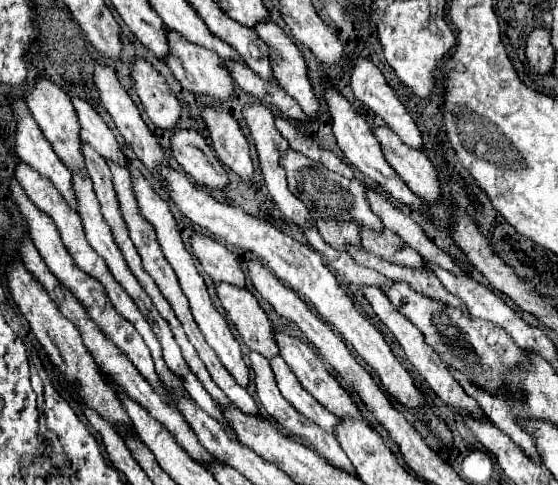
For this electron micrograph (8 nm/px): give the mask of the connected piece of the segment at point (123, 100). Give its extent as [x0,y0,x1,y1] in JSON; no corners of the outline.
[94,63,166,173]

